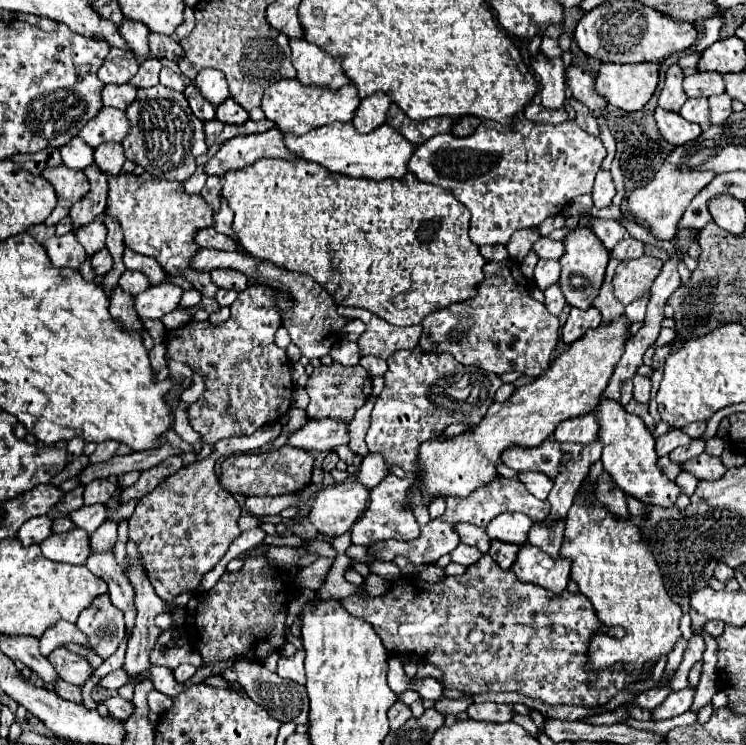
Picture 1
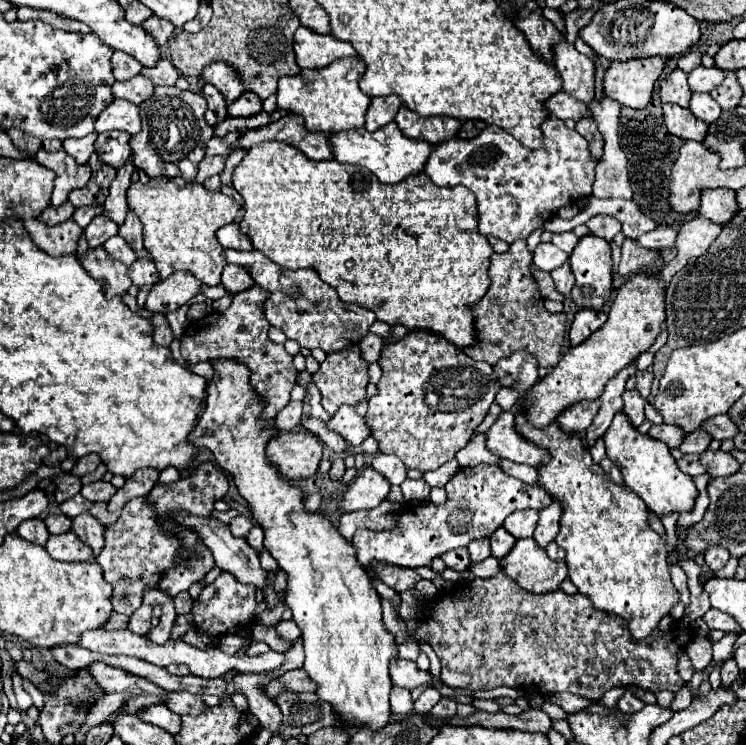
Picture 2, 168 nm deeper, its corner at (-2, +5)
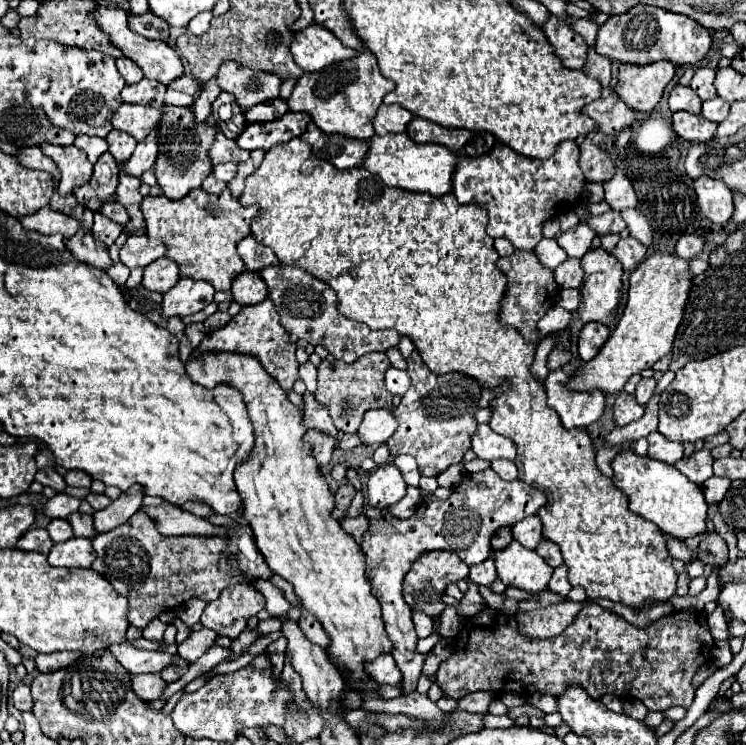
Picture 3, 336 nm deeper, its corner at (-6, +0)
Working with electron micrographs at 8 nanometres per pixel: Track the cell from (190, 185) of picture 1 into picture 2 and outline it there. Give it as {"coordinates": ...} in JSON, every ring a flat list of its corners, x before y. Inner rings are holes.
{"coordinates":[[204,156,204,158,200,160,200,164,198,164,198,176,196,176,196,182,202,184,202,182,208,180,210,176,220,174,222,168,224,168,224,162,226,162,224,156]]}

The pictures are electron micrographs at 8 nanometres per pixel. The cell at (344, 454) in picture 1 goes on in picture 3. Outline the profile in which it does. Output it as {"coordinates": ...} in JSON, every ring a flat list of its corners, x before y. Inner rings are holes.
{"coordinates":[[304,393,304,423,308,429,320,429,324,433,332,433,332,437,338,435,338,431,332,425,332,417,328,415,328,409,324,409,324,405,320,405,312,393]]}

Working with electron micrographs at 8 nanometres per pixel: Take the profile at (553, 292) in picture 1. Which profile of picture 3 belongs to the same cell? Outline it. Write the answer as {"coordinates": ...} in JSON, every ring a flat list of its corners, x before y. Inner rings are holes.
{"coordinates":[[566,259,556,271,554,271,556,283,560,285,560,289,568,289,568,287,580,287,584,281,584,271,580,267,580,259]]}

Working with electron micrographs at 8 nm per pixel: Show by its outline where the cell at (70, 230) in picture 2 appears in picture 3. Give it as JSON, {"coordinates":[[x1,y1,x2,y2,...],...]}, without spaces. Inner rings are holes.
{"coordinates":[[44,205,42,209,38,209,32,215,18,217,18,221,24,225,24,229,32,229,32,231,40,231,40,233,60,233,66,239,72,237,72,233,76,233,76,229,80,227,80,223,74,217,56,213,56,211,52,211,50,205]]}

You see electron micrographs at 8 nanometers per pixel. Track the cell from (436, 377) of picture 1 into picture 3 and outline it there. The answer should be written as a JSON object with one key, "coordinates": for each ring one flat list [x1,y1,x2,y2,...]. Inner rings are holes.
{"coordinates":[[418,351,408,359,408,375,412,387,402,397,402,403,394,409,398,419,398,431,386,441,392,455,408,453,418,461,420,473,436,477,444,469,462,461,462,455,470,449,470,435,476,429,474,413,478,411,478,399,482,395,480,385,460,373,434,375,424,363]]}

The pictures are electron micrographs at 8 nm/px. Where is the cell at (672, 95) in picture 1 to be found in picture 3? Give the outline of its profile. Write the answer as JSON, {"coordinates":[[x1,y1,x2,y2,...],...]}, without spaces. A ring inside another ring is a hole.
{"coordinates":[[678,85,678,87,672,89,668,105,670,105,672,111,688,111,692,115,700,115,702,101,700,101,700,97,690,87]]}

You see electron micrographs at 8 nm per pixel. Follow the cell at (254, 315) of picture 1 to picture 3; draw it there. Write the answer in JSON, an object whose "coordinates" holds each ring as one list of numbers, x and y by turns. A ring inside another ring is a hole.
{"coordinates":[[270,299,262,301,260,305,248,305,242,307,242,311,222,329,216,329,206,335,206,339,200,343,198,351,230,351,230,353,246,353,260,359,262,367,280,383,280,387,288,393,298,379,298,361,294,357,296,343,290,341,286,329,280,325,280,317,274,309,274,303]]}

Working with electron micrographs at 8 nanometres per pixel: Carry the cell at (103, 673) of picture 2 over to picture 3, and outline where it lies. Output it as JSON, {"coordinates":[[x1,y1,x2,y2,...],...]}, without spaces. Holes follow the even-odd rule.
{"coordinates":[[158,673,152,675,132,675,132,689,134,693,144,701,156,701,160,699,166,683]]}

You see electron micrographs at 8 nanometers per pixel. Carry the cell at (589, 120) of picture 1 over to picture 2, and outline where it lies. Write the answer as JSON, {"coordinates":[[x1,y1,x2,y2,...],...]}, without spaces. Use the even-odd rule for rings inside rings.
{"coordinates":[[586,116,582,120,578,120,576,124,576,130,590,142,590,148,594,152,594,156,602,156,602,136,600,136,600,130,596,126,596,120,592,116]]}

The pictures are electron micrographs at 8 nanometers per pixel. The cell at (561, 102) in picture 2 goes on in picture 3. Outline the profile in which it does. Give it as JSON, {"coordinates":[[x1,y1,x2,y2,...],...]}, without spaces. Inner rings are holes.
{"coordinates":[[606,95,606,99,596,99,584,107,584,111,598,123,598,129,606,135,618,135,626,127,636,123,636,111,624,105,616,95]]}

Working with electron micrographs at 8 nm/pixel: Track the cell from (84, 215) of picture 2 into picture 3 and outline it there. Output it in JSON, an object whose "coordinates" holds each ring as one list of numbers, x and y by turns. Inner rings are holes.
{"coordinates":[[106,203,106,205,100,209,100,213,104,213,106,217,110,217,110,219,114,219,114,221,118,221,120,225,126,225,126,221,128,221,128,211,126,211,120,203]]}

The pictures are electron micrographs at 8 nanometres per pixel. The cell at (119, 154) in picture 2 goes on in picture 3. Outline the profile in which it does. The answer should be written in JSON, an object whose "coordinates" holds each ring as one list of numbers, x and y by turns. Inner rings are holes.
{"coordinates":[[112,129,110,133,108,133,108,137,106,137,106,141,108,141,108,145,110,145,110,153,114,155,114,159,116,161,120,161,120,163,124,163,124,161,128,161,128,157,132,157,132,149,136,147,136,139,132,139,128,133,124,133,124,131,118,131,118,129]]}

